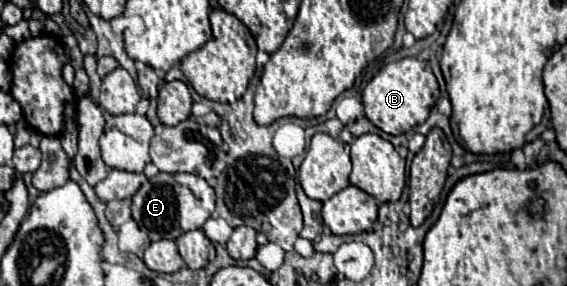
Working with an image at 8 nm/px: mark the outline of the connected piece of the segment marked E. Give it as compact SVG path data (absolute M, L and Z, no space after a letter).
M158 172L150 184L142 186L132 198L132 216L150 236L150 240L170 238L176 240L182 232L198 230L214 212L214 190L196 174L166 174Z

